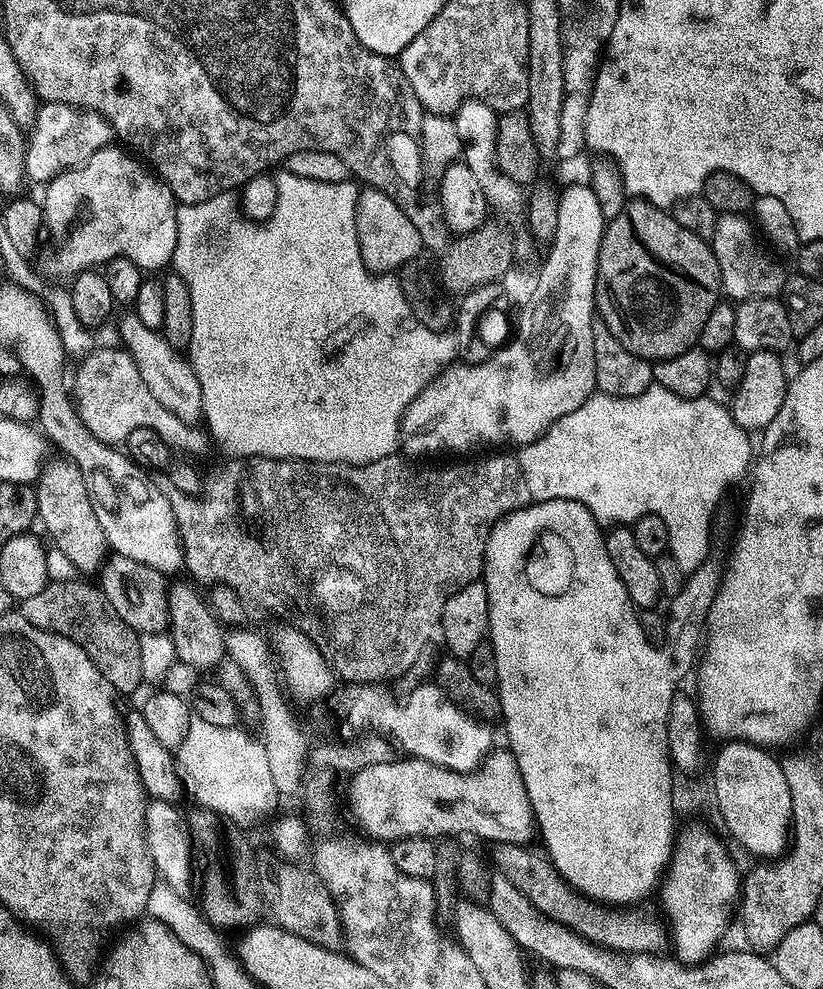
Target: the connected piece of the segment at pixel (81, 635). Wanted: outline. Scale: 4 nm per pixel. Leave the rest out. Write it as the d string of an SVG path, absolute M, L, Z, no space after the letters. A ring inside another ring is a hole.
M85 579L49 581L33 597L20 602L19 612L31 625L82 645L91 654L95 665L105 672L112 688L121 695L128 694L144 682L139 633L119 617L118 610L114 609L99 585L82 580Z

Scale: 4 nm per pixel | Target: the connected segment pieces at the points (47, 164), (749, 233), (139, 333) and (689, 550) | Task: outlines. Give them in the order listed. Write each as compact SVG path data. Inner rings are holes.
M69 104L39 105L36 123L27 139L26 170L28 180L37 180L40 186L47 185L59 172L69 172L80 164L85 164L98 150L109 147L113 143L114 133L109 120L99 112L91 112L86 108L75 108Z
M739 212L717 215L710 243L714 258L718 258L720 286L723 295L729 301L739 302L750 298L779 297L783 293L786 271L784 272L782 265L772 261L771 254L760 245L760 242L762 243L761 237L758 235L753 221L747 215Z
M135 314L121 318L120 340L119 343L132 355L132 360L138 366L138 374L142 374L142 382L146 382L150 394L154 394L154 399L161 406L166 406L170 414L182 418L182 422L190 426L199 425L204 415L202 394L198 378L187 359L177 349L169 346L163 334L157 329L145 326Z
M655 382L637 396L607 396L605 392L597 391L589 396L586 402L582 402L582 406L578 406L578 410L566 414L561 420L551 424L537 440L523 445L519 449L520 469L526 478L526 486L530 490L532 500L582 502L582 506L586 506L586 510L590 510L590 514L594 514L594 518L604 526L631 526L636 523L638 518L642 518L646 514L654 514L658 518L662 518L662 522L666 522L668 552L678 562L678 566L682 566L684 573L689 574L700 566L708 556L711 544L711 524L713 516L721 507L720 498L734 480L740 480L743 476L745 479L754 460L754 440L752 444L751 438L748 437L751 436L749 429L738 426L738 422L734 422L731 411L725 405L723 408L718 401L708 399L687 400L686 398L678 398L678 394L670 394L670 390L666 390L661 384Z

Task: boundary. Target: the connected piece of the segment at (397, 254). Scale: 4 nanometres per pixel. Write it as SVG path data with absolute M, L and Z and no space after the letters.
M363 187L356 195L355 234L364 267L372 275L384 276L417 259L423 251L421 234L389 195L376 188Z

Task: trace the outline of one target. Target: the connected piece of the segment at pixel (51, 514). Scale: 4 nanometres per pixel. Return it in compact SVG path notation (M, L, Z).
M64 460L60 464L51 463L35 481L34 487L38 520L41 525L44 523L51 543L70 558L77 573L99 573L110 549L106 534L98 522L98 514L94 514L90 490L86 490L86 478L82 478L80 467Z

